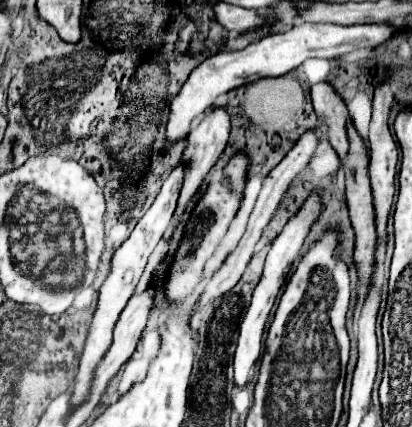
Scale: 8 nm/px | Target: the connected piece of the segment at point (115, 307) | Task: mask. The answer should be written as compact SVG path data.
M178 162L178 166L170 172L170 176L166 178L166 182L162 184L160 194L156 196L154 204L148 208L148 212L138 220L134 232L130 234L130 238L114 252L112 256L112 270L100 288L100 300L98 300L98 310L94 314L94 322L88 334L88 342L86 348L82 352L80 358L80 372L76 376L76 384L74 384L74 394L72 394L72 406L80 404L88 390L90 390L90 380L92 380L92 370L96 368L96 364L102 360L104 352L108 350L110 342L112 342L112 328L122 312L122 308L126 306L126 302L130 300L130 296L134 294L134 288L144 272L144 266L148 262L148 256L154 252L156 244L162 240L164 232L168 230L168 224L172 220L172 212L176 212L176 196L180 196L180 184L184 180L184 162Z

